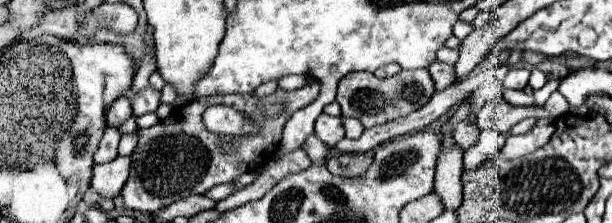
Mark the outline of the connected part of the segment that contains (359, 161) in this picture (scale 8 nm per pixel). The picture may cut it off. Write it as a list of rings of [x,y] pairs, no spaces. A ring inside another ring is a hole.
[[[339,153],[327,159],[327,169],[339,177],[359,177],[373,163],[369,153]]]

